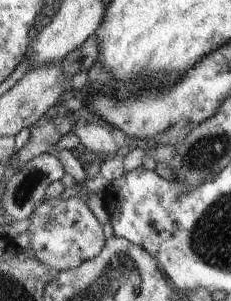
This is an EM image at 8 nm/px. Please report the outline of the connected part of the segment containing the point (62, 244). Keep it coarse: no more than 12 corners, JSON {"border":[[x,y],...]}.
{"border":[[46,197],[26,232],[59,271],[104,247],[103,227],[75,197]]}

